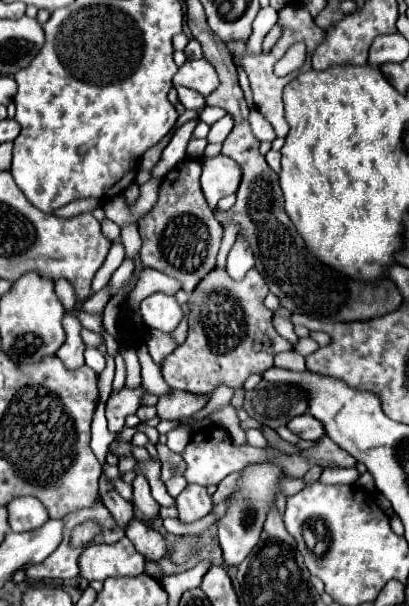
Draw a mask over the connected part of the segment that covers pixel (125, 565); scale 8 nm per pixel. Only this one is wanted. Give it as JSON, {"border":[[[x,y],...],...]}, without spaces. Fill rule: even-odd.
{"border":[[[121,538],[115,544],[93,544],[87,546],[79,556],[79,576],[85,580],[105,580],[105,578],[117,578],[117,576],[139,576],[145,570],[145,558],[135,550],[131,540]]]}

